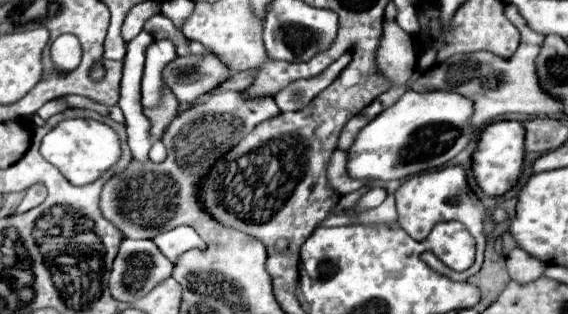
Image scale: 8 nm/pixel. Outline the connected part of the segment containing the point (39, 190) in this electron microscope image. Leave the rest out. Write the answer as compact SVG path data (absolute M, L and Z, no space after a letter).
M32 185L32 187L26 191L26 197L22 199L22 203L18 205L16 211L28 211L28 209L40 205L44 199L46 199L46 187L44 187L44 185Z

